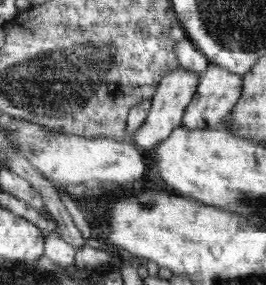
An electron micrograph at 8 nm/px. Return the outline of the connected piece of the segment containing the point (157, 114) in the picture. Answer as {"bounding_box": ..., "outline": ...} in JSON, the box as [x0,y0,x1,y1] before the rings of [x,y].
{"bounding_box":[129,66,198,152],"outline":[[[182,66],[177,67],[160,80],[156,93],[151,97],[151,106],[144,123],[140,125],[138,131],[134,131],[129,135],[138,149],[145,152],[151,151],[157,143],[164,141],[173,129],[182,124],[182,115],[186,106],[194,97],[198,81],[198,74],[190,72],[186,68],[182,68]]]}

